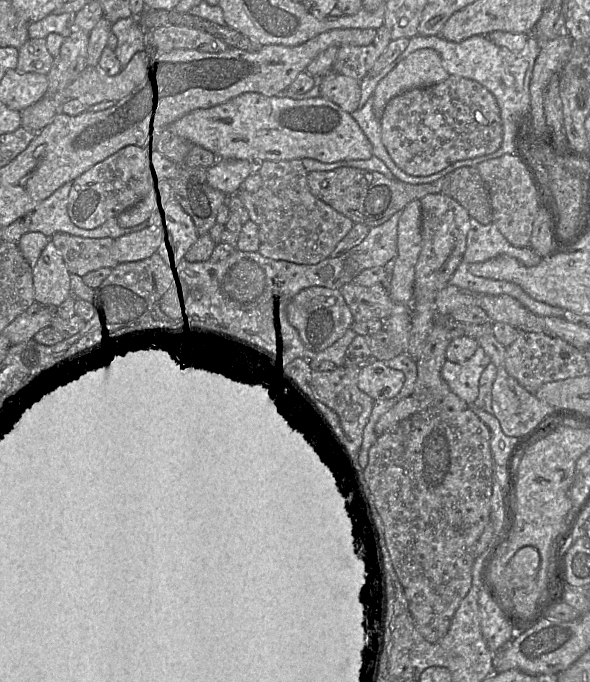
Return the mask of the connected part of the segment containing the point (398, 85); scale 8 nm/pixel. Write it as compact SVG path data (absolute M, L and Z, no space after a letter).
M433 49L412 52L390 71L376 86L373 112L381 118L386 104L395 96L416 88L425 88L446 80L449 74L442 67L440 54Z

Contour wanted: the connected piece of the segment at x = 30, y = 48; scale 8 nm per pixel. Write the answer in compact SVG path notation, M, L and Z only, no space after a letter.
M45 38L28 39L18 49L16 70L47 75L52 67L54 57L48 52Z

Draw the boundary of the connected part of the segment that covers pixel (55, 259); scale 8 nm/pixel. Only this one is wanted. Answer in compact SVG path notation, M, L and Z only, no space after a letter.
M50 240L33 267L34 299L38 303L57 308L71 294L70 273Z

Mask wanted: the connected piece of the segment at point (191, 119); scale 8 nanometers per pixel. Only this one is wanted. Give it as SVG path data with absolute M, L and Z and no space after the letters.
M245 93L226 103L190 114L176 124L176 129L175 136L211 151L218 159L248 160L255 163L314 159L322 163L334 163L367 160L373 156L370 142L351 113L321 96L295 100L285 96L265 97L258 93Z

